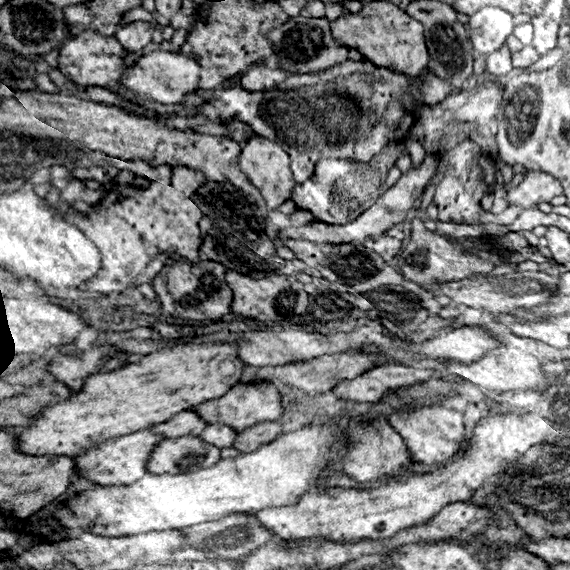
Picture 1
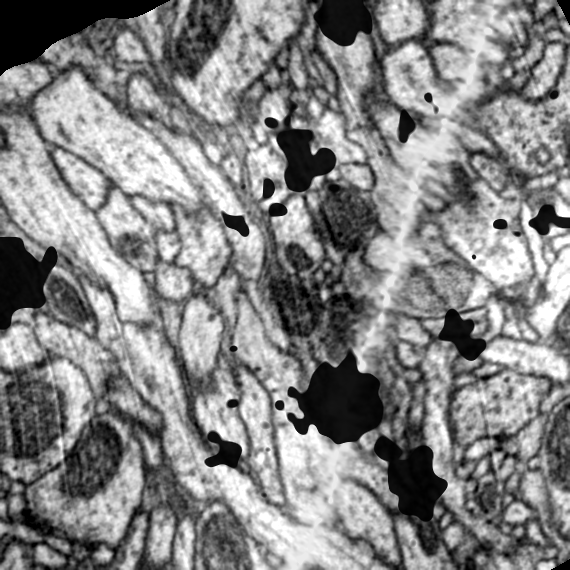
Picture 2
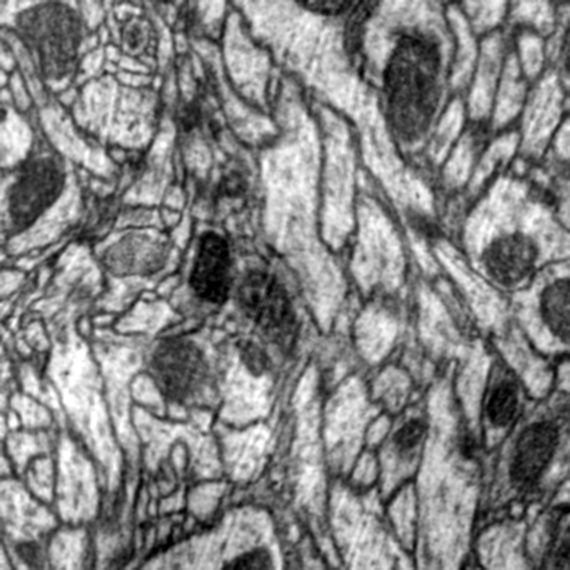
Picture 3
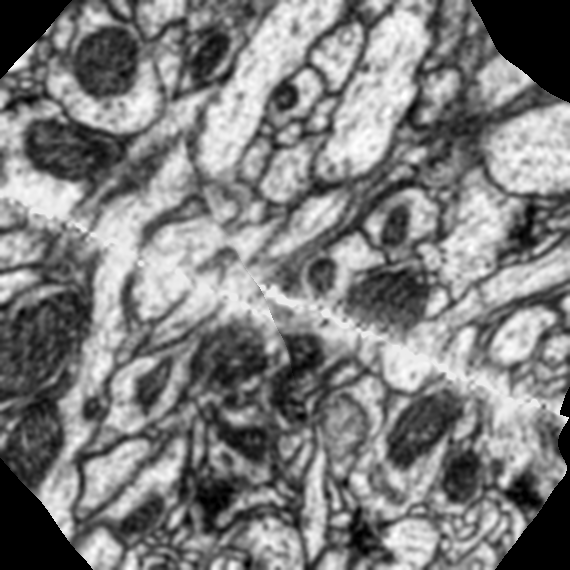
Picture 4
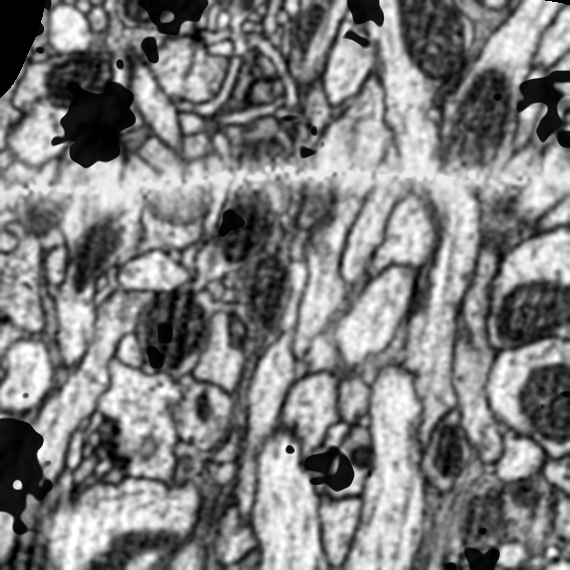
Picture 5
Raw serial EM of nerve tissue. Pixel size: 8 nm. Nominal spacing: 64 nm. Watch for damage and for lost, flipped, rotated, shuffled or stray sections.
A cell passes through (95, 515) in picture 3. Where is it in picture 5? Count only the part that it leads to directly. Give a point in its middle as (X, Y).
(29, 375)

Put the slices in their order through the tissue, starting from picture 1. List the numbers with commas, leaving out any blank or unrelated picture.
1, 4, 5, 2, 3

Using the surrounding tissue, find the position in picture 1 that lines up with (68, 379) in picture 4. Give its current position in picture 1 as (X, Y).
(552, 439)

